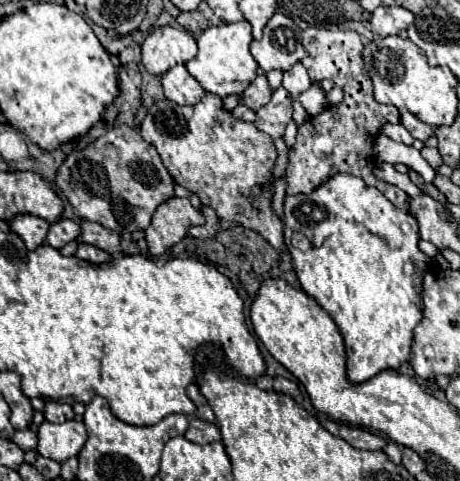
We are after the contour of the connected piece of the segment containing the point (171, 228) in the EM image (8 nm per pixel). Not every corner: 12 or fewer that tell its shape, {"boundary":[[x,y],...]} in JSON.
{"boundary":[[172,197],[144,231],[152,255],[176,245],[204,215],[188,199]]}

